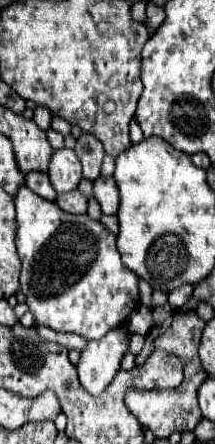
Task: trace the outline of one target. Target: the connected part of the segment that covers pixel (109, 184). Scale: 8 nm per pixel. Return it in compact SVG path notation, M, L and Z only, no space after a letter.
M99 177L95 181L95 197L105 215L117 215L119 193L117 193L117 183L113 181L113 177Z

